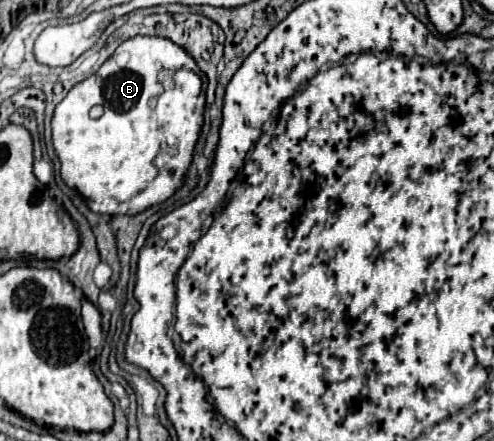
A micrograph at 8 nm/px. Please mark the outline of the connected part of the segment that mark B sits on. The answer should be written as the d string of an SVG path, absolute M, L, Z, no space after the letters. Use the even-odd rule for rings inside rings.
M135 36L135 38L129 38L125 42L119 44L119 48L115 50L115 54L93 74L89 76L87 80L79 82L77 86L73 86L69 90L69 94L63 98L63 102L57 104L55 108L55 114L53 114L53 120L51 120L51 128L53 128L53 148L55 148L55 154L61 162L61 178L63 182L69 186L69 188L75 188L85 200L87 200L87 206L91 212L95 214L139 214L143 210L147 210L149 206L155 206L155 204L161 204L165 202L169 196L173 196L181 186L183 186L183 180L185 180L185 174L191 166L191 158L193 158L193 152L195 152L195 146L197 146L197 140L201 136L201 128L203 128L203 112L205 112L205 74L201 74L197 62L193 62L193 58L189 58L189 54L185 50L181 50L181 46L169 42L167 38L159 38L159 36ZM95 104L101 104L105 108L105 114L97 120L91 120L89 118L89 110L95 106Z

